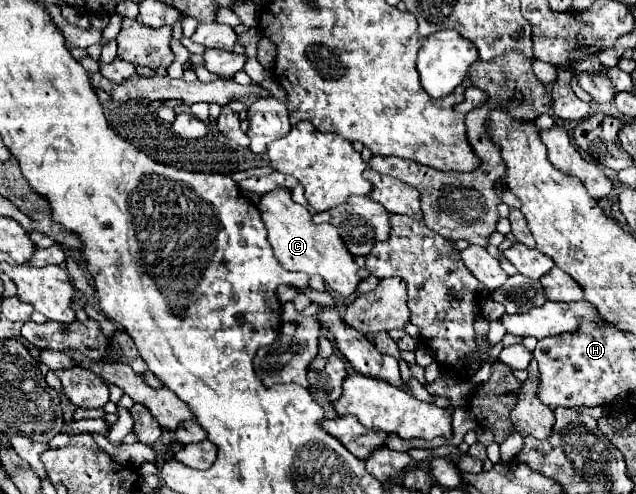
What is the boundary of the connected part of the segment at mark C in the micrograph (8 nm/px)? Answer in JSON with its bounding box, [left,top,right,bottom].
[258,188,362,300]

